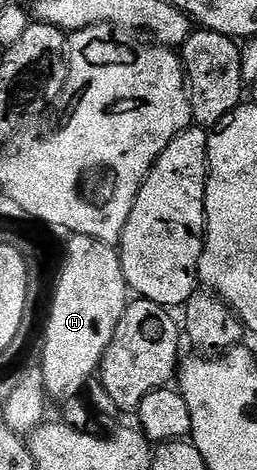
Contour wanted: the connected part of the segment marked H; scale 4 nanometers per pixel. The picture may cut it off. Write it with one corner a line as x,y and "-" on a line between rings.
73,236
70,241
69,249
65,252
65,265
61,268
61,277
57,280
57,289
53,292
49,321
45,324
45,349
39,357
45,390
50,397
80,393
80,388
86,383
85,388
98,375
103,354
107,346
111,346
111,338
119,326
119,318
123,318
125,305
131,300
131,289
125,282
121,257
116,247
90,236

